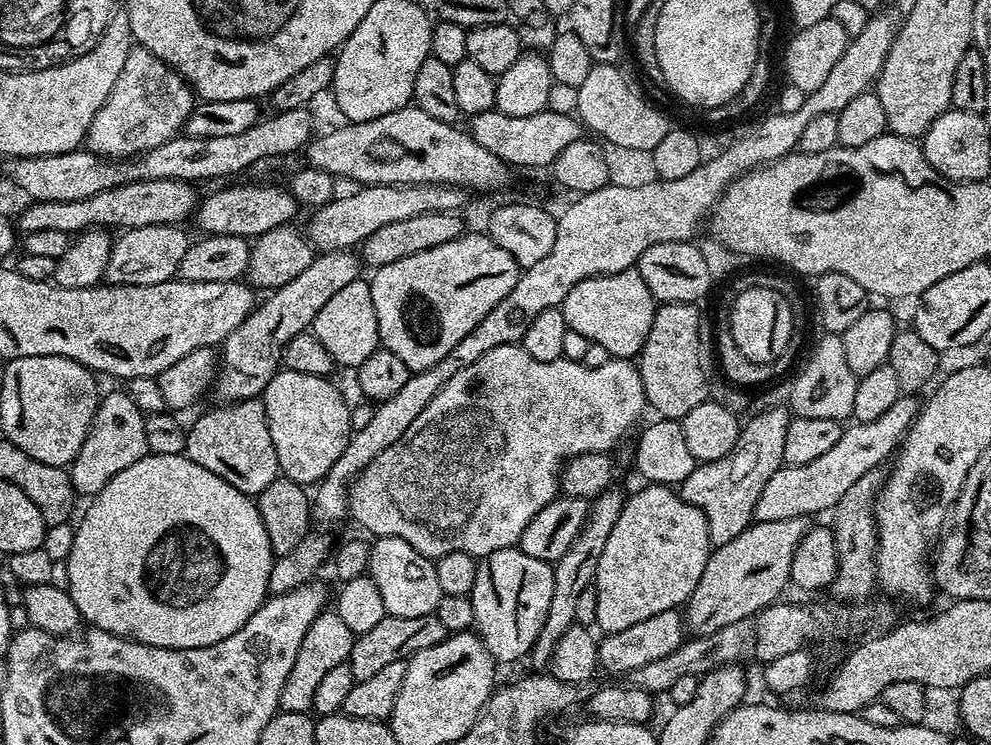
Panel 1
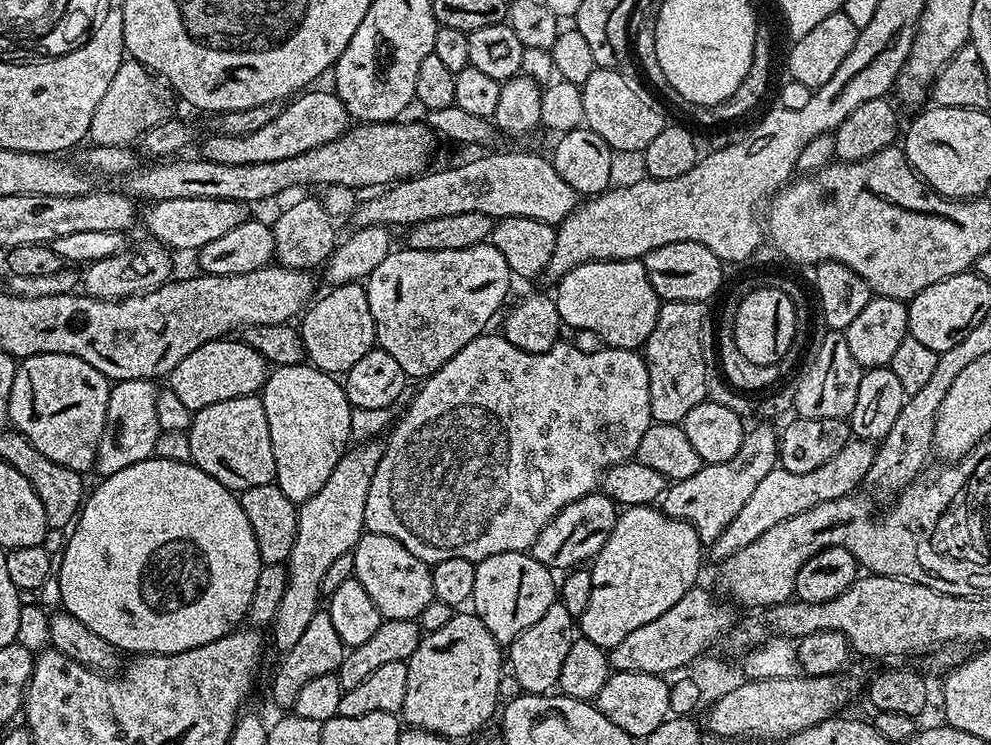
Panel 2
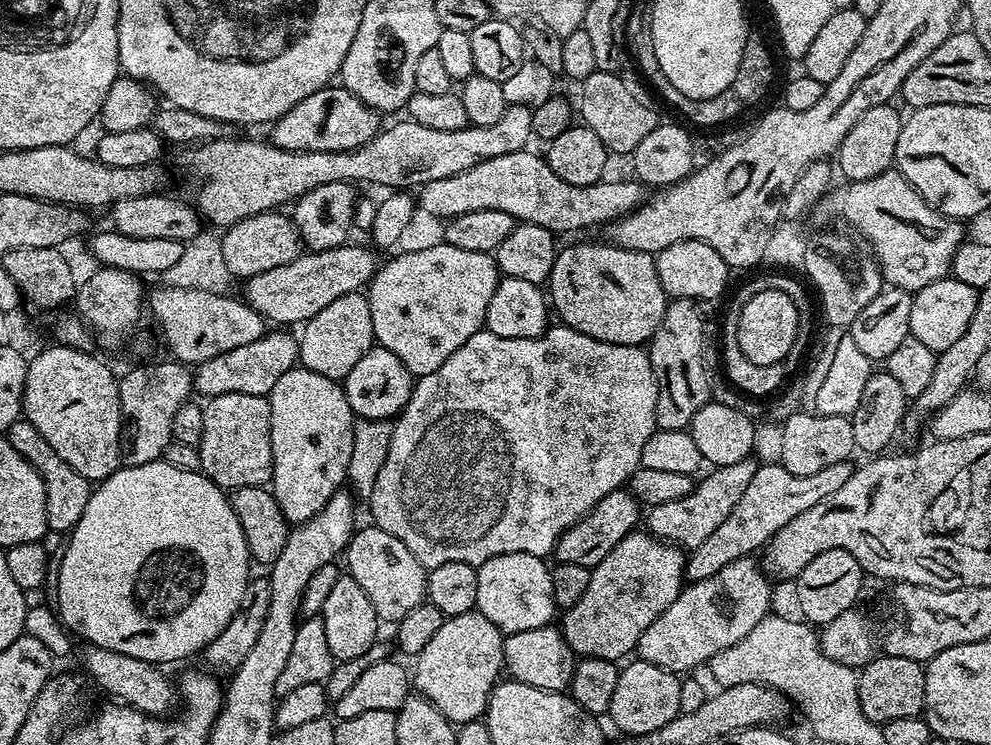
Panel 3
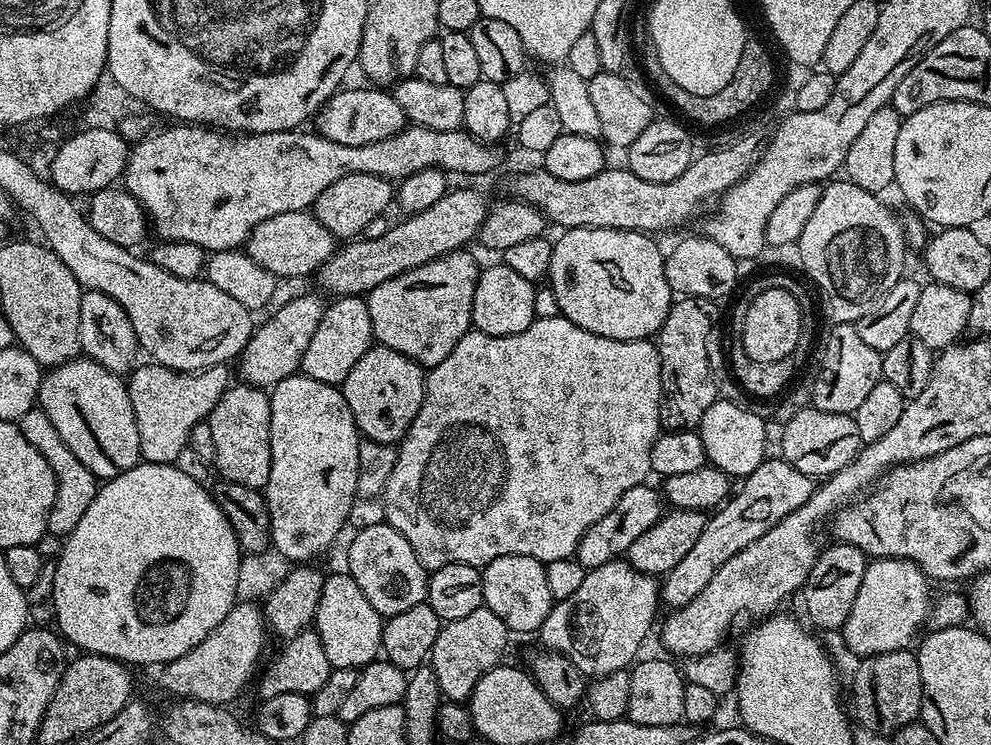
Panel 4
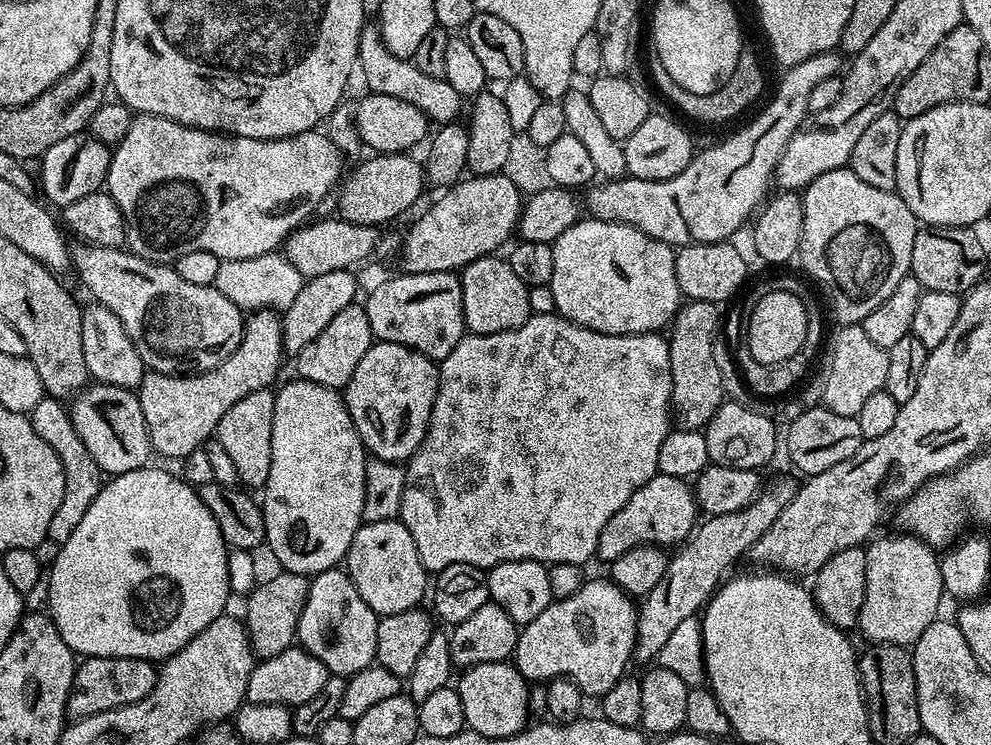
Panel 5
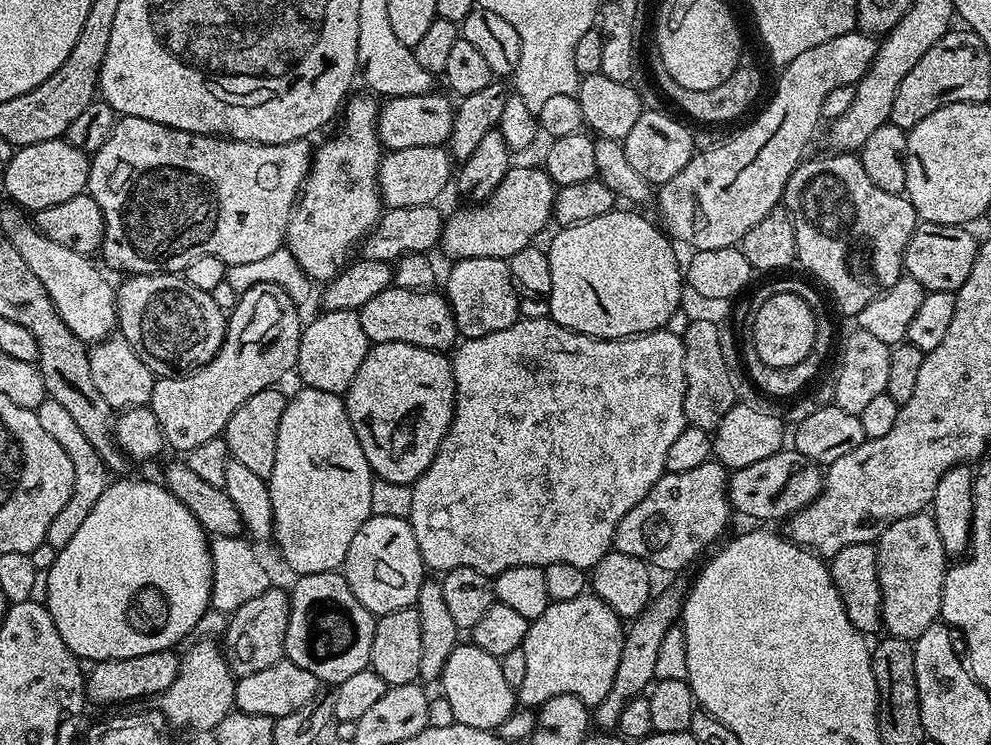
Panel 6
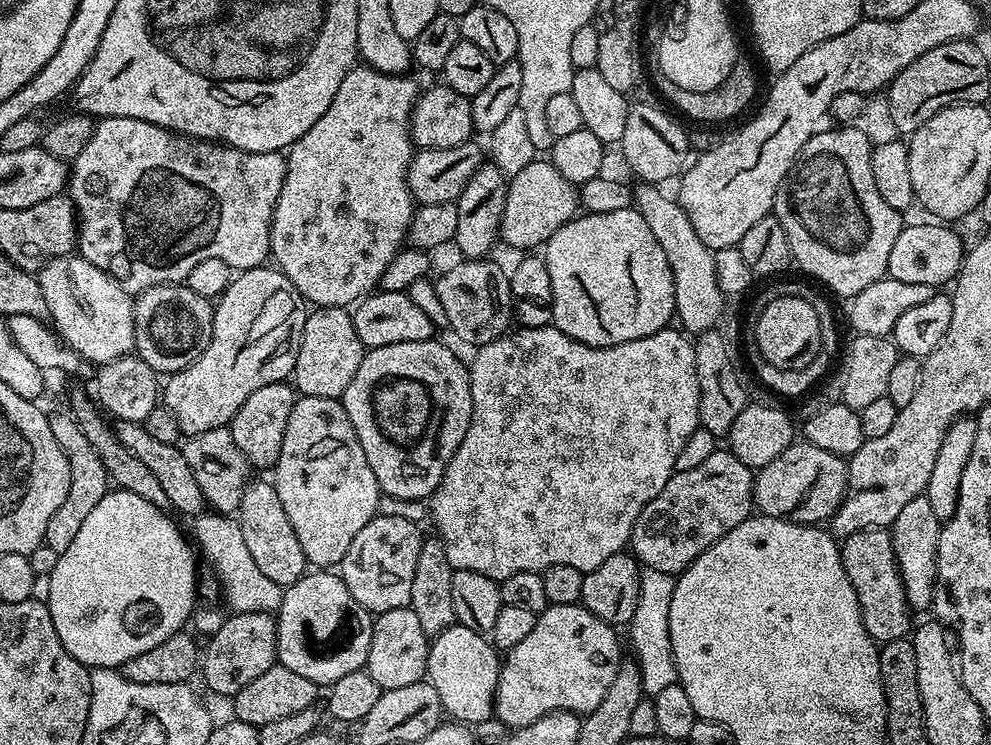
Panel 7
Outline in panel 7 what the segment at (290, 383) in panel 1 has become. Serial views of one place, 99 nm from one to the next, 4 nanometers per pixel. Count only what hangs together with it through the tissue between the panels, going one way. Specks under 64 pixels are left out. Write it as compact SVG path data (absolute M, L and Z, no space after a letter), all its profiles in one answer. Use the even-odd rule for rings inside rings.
M313 396L297 399L286 422L286 438L282 438L282 454L274 469L274 483L278 498L282 498L282 507L290 518L290 526L294 526L294 534L298 534L304 559L312 566L339 565L358 530L378 515L380 487L374 478L374 470L370 470L370 462L366 462L366 454L362 454L362 442L358 442L358 434L354 434L354 426L350 426L350 418L339 399Z

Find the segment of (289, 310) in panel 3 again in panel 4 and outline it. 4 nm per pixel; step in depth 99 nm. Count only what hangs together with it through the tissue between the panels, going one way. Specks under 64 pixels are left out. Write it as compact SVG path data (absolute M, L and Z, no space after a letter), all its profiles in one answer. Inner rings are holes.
M453 187L430 210L411 213L401 224L393 223L382 234L382 238L353 238L341 243L333 252L331 258L319 268L318 278L320 284L325 288L325 293L332 292L333 297L337 296L364 296L372 292L381 284L406 270L414 270L431 260L437 260L448 252L458 252L469 247L471 240L475 241L480 235L480 228L484 225L490 209L490 200L487 200L476 188Z

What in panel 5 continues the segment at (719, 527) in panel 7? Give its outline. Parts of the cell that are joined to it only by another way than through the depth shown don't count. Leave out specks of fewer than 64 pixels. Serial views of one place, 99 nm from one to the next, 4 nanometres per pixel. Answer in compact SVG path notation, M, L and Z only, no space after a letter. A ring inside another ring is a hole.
M654 475L650 482L643 484L634 494L630 494L630 502L606 522L601 537L598 538L596 556L611 562L622 558L626 550L634 550L643 544L657 546L679 546L692 535L697 527L698 505L693 485L682 478Z

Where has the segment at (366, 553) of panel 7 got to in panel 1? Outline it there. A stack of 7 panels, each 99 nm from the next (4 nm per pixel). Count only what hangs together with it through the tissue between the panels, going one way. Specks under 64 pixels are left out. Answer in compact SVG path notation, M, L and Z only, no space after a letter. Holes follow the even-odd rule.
M382 536L373 539L371 545L367 575L372 577L374 586L378 586L382 594L385 613L398 618L433 615L442 595L435 563L427 556L418 554L418 550L410 546L410 542L402 542L402 538Z

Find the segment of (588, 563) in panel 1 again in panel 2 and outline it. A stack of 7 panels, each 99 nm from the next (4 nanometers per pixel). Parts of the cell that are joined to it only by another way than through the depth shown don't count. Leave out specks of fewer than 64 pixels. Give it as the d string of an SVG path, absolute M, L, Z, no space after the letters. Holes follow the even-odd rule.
M554 603L534 626L529 626L514 638L506 648L506 664L512 667L512 676L521 693L543 696L551 693L558 685L558 674L562 674L562 662L570 650L578 632L578 620L566 610L566 606Z

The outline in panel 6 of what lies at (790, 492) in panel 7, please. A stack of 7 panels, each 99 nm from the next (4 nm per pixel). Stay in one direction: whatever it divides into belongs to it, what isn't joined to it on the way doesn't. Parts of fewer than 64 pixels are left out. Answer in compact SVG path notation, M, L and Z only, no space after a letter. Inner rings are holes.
M788 446L779 452L770 454L770 458L761 458L750 466L735 469L728 477L728 501L732 504L733 513L749 516L752 522L768 522L764 520L787 521L798 510L810 506L824 489L824 472L821 465L816 464L806 454L796 451L795 447Z

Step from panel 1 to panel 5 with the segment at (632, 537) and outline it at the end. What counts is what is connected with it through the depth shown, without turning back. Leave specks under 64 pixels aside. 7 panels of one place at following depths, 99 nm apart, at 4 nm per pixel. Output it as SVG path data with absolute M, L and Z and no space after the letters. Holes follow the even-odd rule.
M585 579L578 594L570 594L570 598L553 600L528 624L520 628L520 637L516 643L514 666L525 681L541 680L573 680L581 692L588 698L599 698L614 686L629 671L628 659L633 659L636 651L636 613L637 605L633 597L628 596L611 579Z

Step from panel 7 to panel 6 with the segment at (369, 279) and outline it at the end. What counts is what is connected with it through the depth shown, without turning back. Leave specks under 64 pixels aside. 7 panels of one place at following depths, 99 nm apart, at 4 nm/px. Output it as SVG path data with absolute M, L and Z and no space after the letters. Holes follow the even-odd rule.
M353 95L343 105L340 129L320 149L315 149L300 199L288 223L286 247L313 282L334 279L349 263L351 252L355 248L357 251L364 237L380 221L378 170L382 145L376 133L380 104L375 95L363 95Z

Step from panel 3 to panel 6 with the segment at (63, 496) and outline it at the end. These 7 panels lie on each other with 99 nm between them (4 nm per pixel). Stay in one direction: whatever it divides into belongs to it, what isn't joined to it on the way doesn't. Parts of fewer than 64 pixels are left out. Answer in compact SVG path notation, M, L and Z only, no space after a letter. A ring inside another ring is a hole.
M46 398L37 406L35 412L38 414L38 422L45 428L46 434L50 434L50 438L54 438L54 442L58 442L58 446L62 446L62 450L66 450L66 455L70 457L70 463L74 466L74 490L70 494L70 502L66 502L66 506L62 506L62 510L56 515L54 522L50 522L50 530L46 530L46 542L59 550L66 546L66 542L70 542L70 538L74 538L74 534L78 534L82 522L86 522L87 516L90 515L90 510L94 510L98 498L102 498L102 494L110 483L110 473L102 462L98 450L94 450L94 446L90 446L89 440L82 434L82 429L74 422L74 417L59 402Z

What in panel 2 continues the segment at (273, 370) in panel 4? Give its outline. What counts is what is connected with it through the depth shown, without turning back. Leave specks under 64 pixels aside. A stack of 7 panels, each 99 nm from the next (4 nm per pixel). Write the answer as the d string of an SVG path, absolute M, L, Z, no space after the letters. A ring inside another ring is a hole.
M221 338L198 346L198 350L190 350L190 354L168 373L166 388L194 414L206 406L214 406L214 402L226 402L226 398L257 395L269 371L270 365L262 353L245 344L243 339Z

